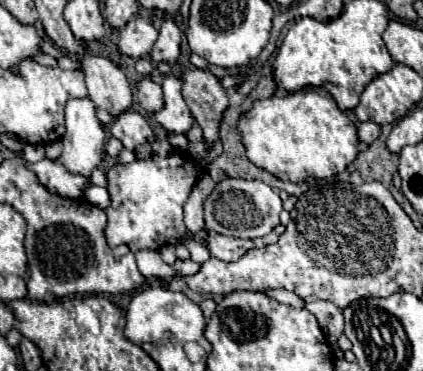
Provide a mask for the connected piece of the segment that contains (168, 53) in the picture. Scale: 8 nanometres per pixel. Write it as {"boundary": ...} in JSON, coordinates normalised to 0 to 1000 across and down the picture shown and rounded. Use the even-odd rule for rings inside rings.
{"boundary":[[[395,49],[385,65],[381,65],[381,81],[376,81],[376,102],[357,135],[357,162],[366,173],[376,167],[400,167],[400,173],[414,173],[423,162],[423,119],[428,119],[428,81],[423,70],[414,65],[409,49]]]}

